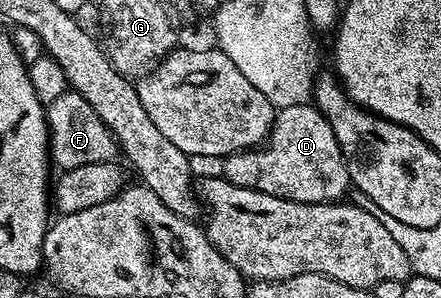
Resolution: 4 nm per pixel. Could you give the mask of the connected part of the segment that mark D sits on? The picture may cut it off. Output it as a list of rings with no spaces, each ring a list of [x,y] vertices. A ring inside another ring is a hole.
[[[314,103],[294,105],[280,110],[275,115],[274,124],[268,134],[267,141],[253,150],[230,154],[222,161],[221,176],[235,187],[249,188],[253,191],[265,192],[266,195],[277,195],[295,203],[327,203],[340,201],[351,188],[351,177],[345,164],[340,145],[333,135],[333,128]]]

